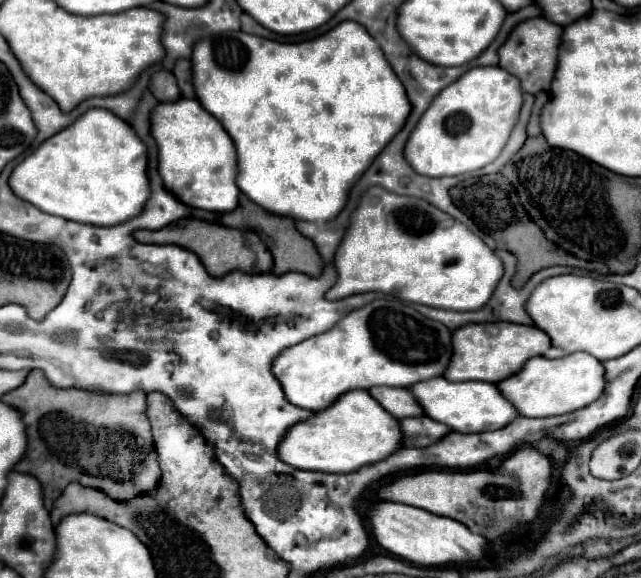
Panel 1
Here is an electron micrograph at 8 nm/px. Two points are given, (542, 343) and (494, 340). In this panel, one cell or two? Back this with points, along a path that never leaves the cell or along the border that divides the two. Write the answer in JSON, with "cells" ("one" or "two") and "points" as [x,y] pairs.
{"cells":"one","points":[[512,330],[495,340]]}

